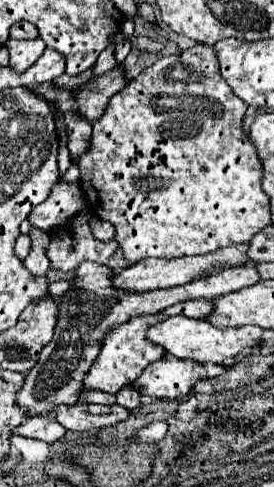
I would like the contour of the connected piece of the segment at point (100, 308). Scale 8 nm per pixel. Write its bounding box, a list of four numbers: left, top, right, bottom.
[18,263,258,415]

